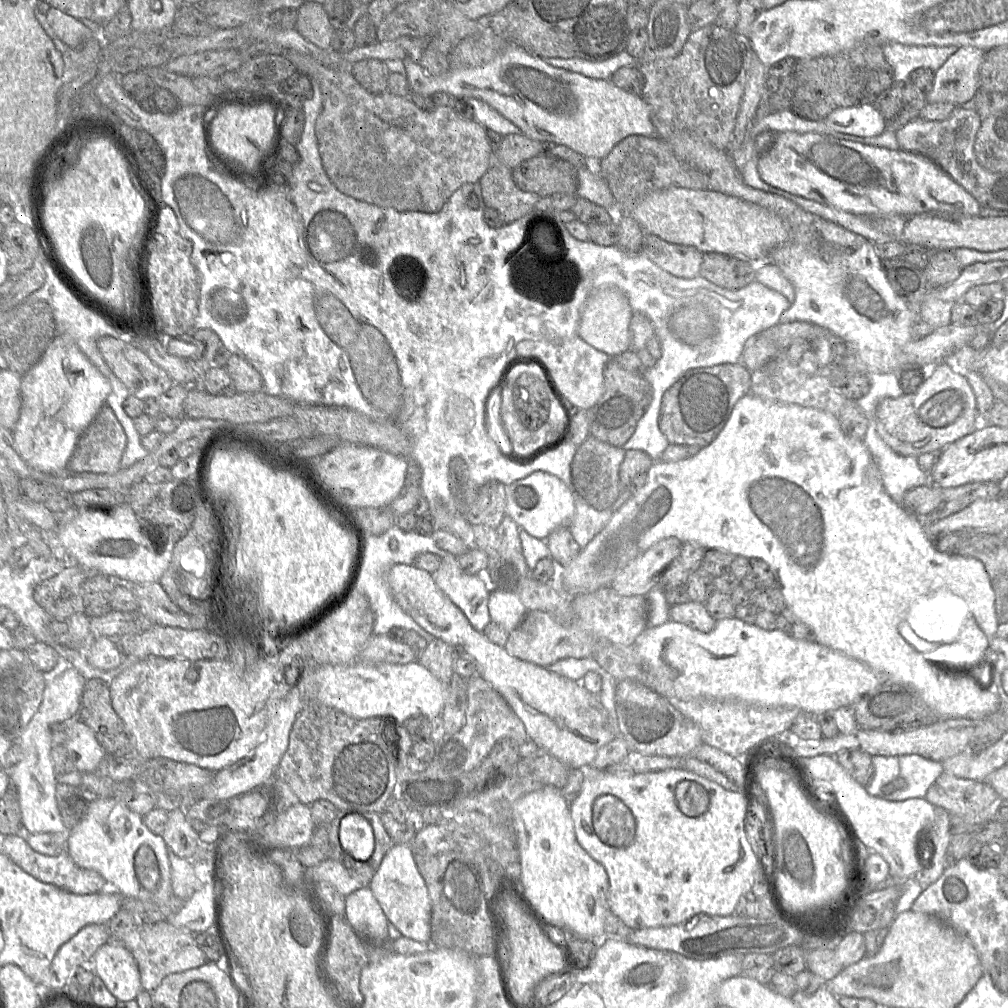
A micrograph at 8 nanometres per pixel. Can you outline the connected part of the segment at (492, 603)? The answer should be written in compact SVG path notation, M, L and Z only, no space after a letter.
M491 589L488 611L491 620L509 633L521 623L527 613L527 609L516 593L508 593L499 589Z

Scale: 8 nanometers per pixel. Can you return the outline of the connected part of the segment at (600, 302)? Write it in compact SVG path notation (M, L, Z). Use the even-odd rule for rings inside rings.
M614 287L595 290L582 307L577 335L595 349L616 357L631 350L629 324L632 315L628 299L620 290Z

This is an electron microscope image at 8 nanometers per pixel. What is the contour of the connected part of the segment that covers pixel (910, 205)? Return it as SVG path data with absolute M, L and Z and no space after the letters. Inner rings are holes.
M781 132L773 146L757 161L760 178L768 185L790 194L863 217L879 217L921 213L950 216L980 216L981 205L934 161L905 150L890 150L858 142L836 139L817 133Z

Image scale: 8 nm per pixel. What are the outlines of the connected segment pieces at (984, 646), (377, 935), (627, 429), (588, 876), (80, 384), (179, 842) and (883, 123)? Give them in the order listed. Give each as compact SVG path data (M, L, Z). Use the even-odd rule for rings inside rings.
M975 619L972 620L970 634L970 647L961 643L934 645L931 652L922 655L928 661L940 660L949 667L959 670L969 670L967 666L983 665L986 662L990 639L980 629Z
M369 887L345 897L345 918L357 935L370 944L389 941L387 917Z
M610 358L604 368L604 392L587 410L590 436L622 448L633 435L638 421L648 410L652 398L652 386L643 375L624 369L615 358Z
M546 785L543 789L531 792L520 798L513 806L514 829L517 838L517 845L520 855L520 879L522 881L525 894L538 909L538 911L552 923L562 927L566 932L569 930L577 937L588 938L592 940L602 940L607 937L604 930L606 913L611 912L608 903L609 879L605 868L595 861L578 843L575 835L573 820L569 809L569 804L560 789Z
M58 336L43 357L21 380L21 410L12 430L16 450L31 467L50 473L63 471L77 442L111 392L110 381L69 336Z
M183 807L168 813L168 821L161 836L177 857L187 860L199 845L199 833L191 826Z
M874 105L840 108L823 122L836 132L863 138L881 135L888 127L888 122Z

